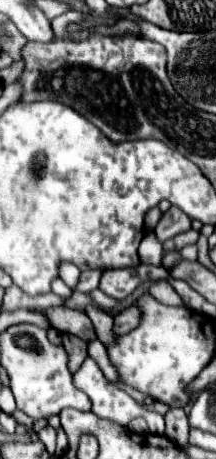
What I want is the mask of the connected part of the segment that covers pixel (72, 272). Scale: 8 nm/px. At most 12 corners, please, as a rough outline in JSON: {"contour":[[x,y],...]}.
{"contour":[[63,263],[61,277],[71,289],[79,283],[79,271],[71,263]]}

